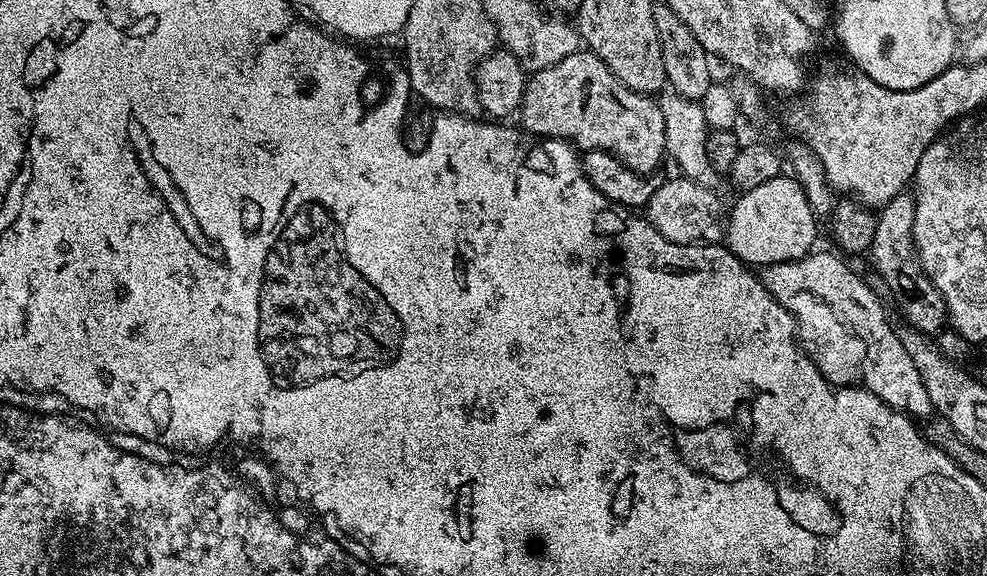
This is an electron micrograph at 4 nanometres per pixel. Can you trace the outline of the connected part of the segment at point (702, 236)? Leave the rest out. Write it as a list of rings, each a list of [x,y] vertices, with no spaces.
[[[677,178],[678,180],[668,180],[665,184],[657,183],[652,189],[650,198],[646,205],[646,218],[670,242],[679,244],[714,244],[725,235],[726,208],[720,205],[720,200],[715,195],[713,189],[698,185],[692,180]]]

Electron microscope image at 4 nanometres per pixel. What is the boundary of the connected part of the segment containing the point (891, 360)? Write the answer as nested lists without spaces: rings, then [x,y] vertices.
[[[812,250],[800,260],[767,265],[762,272],[764,289],[791,314],[792,323],[796,326],[796,339],[804,353],[830,383],[864,388],[867,392],[874,393],[882,403],[889,404],[897,412],[903,412],[908,418],[931,417],[932,403],[926,394],[926,386],[922,386],[922,378],[914,362],[910,362],[910,354],[906,354],[894,324],[888,321],[888,316],[884,313],[879,298],[872,293],[871,286],[848,265],[850,263],[843,255],[835,251],[818,251]]]

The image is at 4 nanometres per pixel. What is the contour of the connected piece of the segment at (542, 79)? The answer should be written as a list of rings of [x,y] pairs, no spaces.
[[[591,50],[575,52],[562,58],[562,62],[554,62],[554,66],[546,66],[531,73],[520,99],[519,116],[519,127],[533,137],[566,140],[580,150],[606,150],[618,157],[627,168],[641,174],[652,174],[648,172],[654,171],[660,159],[666,156],[666,121],[662,116],[659,99],[636,93],[624,85],[607,68],[606,62]]]

